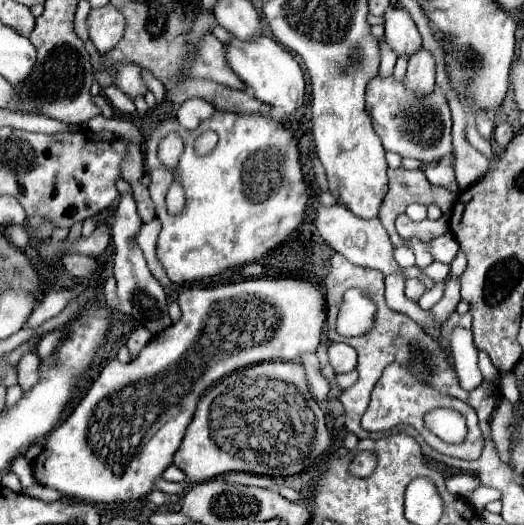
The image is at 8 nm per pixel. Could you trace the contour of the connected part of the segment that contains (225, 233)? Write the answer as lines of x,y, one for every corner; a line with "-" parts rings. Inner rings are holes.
216,112
210,120
202,122
196,130
184,130
174,116
160,118
152,124
148,136
144,138
144,170
150,176
152,184
148,186
150,198
156,206
156,218
162,226
156,242
158,262
164,266
166,276
176,282
198,282
204,278
218,276
230,268
242,268
266,256
278,244
286,242
288,236
306,220
308,200
312,198
310,186
304,182
298,140
290,128
282,122
276,122
272,116
264,114
236,114
236,112
-
214,130
218,134
218,146
210,154
198,154
194,150
194,140
204,132
-
178,132
184,140
184,154
176,168
178,182
186,192
186,206
180,214
170,214
166,210
166,192
174,182
174,174
166,170
156,160
156,146
168,134

